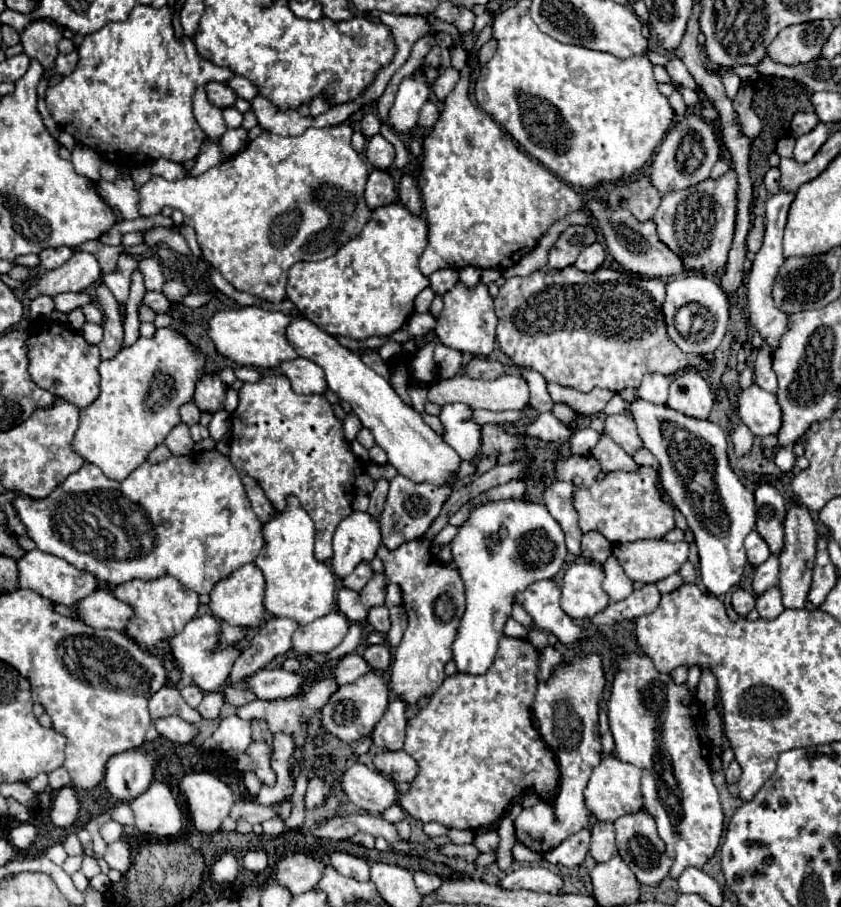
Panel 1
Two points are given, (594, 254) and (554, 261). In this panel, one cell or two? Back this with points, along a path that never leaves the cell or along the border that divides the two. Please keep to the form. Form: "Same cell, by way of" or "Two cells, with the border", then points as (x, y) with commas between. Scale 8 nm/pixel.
Two cells, with the border (574, 265), (577, 257), (579, 257), (586, 246), (600, 240)

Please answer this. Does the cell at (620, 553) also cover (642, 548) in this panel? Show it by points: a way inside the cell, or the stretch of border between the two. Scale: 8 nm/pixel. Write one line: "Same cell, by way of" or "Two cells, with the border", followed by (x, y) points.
Same cell, by way of (631, 549)

